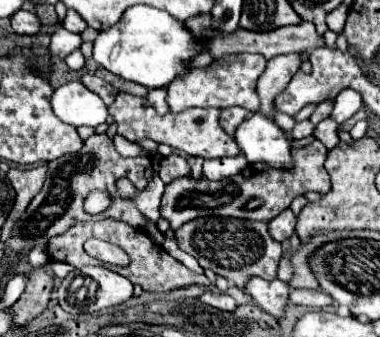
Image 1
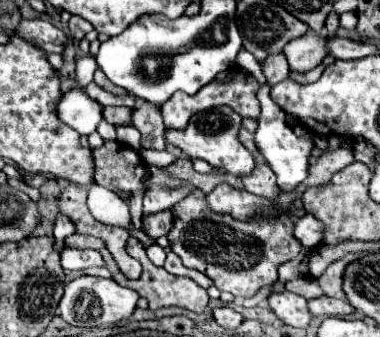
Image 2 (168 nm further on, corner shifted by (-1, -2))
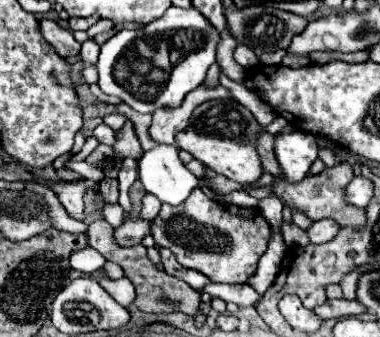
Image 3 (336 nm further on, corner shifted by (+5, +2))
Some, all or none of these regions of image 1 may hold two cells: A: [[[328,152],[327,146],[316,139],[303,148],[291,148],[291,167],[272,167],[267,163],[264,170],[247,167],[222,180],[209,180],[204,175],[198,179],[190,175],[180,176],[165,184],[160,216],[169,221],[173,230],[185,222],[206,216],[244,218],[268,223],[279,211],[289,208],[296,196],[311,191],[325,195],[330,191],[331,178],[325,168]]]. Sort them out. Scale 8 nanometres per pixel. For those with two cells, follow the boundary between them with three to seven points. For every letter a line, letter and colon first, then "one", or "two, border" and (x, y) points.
A: one

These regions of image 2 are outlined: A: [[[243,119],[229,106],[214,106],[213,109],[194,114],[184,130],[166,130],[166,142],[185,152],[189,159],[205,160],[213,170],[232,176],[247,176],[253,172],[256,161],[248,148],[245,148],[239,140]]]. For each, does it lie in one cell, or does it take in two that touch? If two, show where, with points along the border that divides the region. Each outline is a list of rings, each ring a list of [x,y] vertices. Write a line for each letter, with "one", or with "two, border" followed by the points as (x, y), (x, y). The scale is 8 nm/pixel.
A: one

